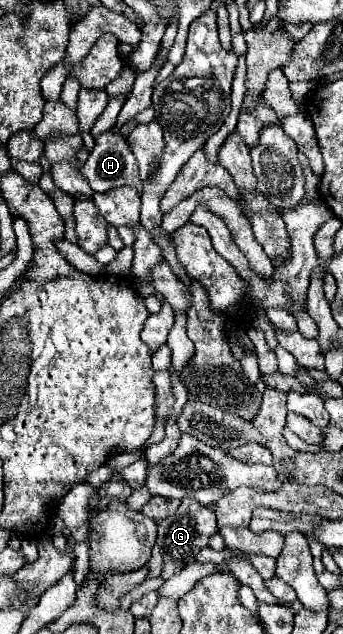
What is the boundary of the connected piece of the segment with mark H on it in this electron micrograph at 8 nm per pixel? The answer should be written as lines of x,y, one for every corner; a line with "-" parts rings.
118,129
98,135
96,145
82,165
82,175
94,191
110,191
114,187
130,185
142,195
142,179
138,175
136,157

